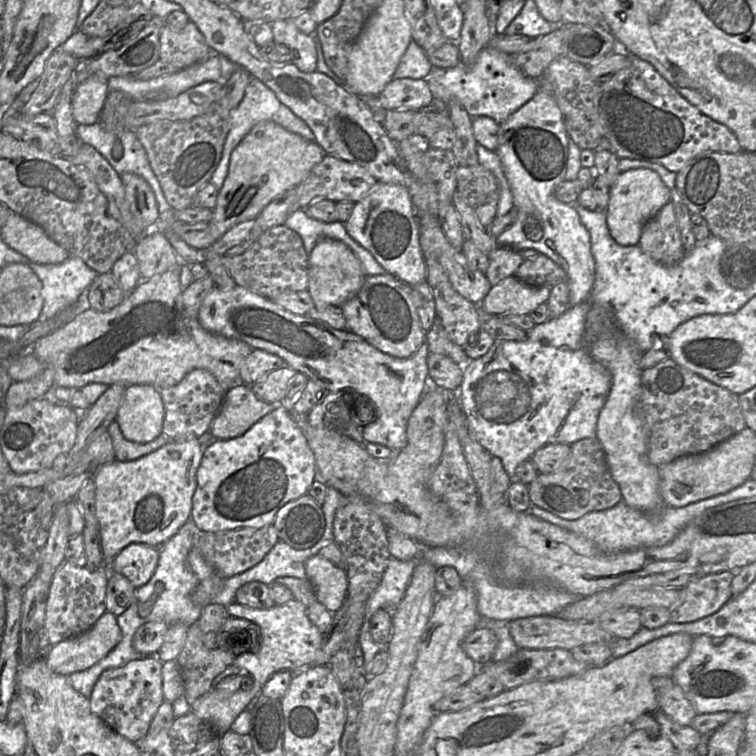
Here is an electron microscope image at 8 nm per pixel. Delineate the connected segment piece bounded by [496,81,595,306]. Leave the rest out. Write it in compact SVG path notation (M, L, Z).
M541 81L534 97L500 123L498 132L497 154L510 187L516 220L513 225L500 234L496 241L501 247L510 247L517 251L534 249L559 265L566 273L569 287L570 306L589 299L595 280L595 261L591 253L590 234L582 224L572 204L565 204L555 197L556 187L565 180L568 160L568 133L562 113L554 96Z

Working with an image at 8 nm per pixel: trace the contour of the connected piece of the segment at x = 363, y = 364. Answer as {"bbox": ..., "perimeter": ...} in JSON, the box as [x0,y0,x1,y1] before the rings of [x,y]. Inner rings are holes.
{"bbox":[198,285,429,452],"perimeter":[[[240,285],[229,290],[217,286],[212,288],[199,309],[198,321],[209,332],[241,340],[253,349],[262,349],[278,355],[285,361],[285,366],[304,373],[308,379],[319,382],[327,391],[346,390],[343,399],[348,403],[352,423],[362,427],[365,442],[384,445],[393,452],[399,452],[406,445],[409,417],[420,402],[429,382],[427,368],[429,351],[426,341],[410,357],[397,358],[380,351],[348,329],[338,330],[307,314],[294,314],[273,300]]]}

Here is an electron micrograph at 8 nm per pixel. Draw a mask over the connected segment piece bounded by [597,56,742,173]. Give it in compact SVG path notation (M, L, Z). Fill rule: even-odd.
M630 56L625 68L599 84L597 112L603 134L619 159L644 160L677 173L702 153L742 151L726 126L690 104L650 63L637 56Z

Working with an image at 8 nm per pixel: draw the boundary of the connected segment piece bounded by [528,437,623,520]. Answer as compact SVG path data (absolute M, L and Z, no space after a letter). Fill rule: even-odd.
M597 437L581 439L572 444L569 458L557 471L538 473L528 487L532 505L569 520L578 519L592 511L610 509L623 500Z

